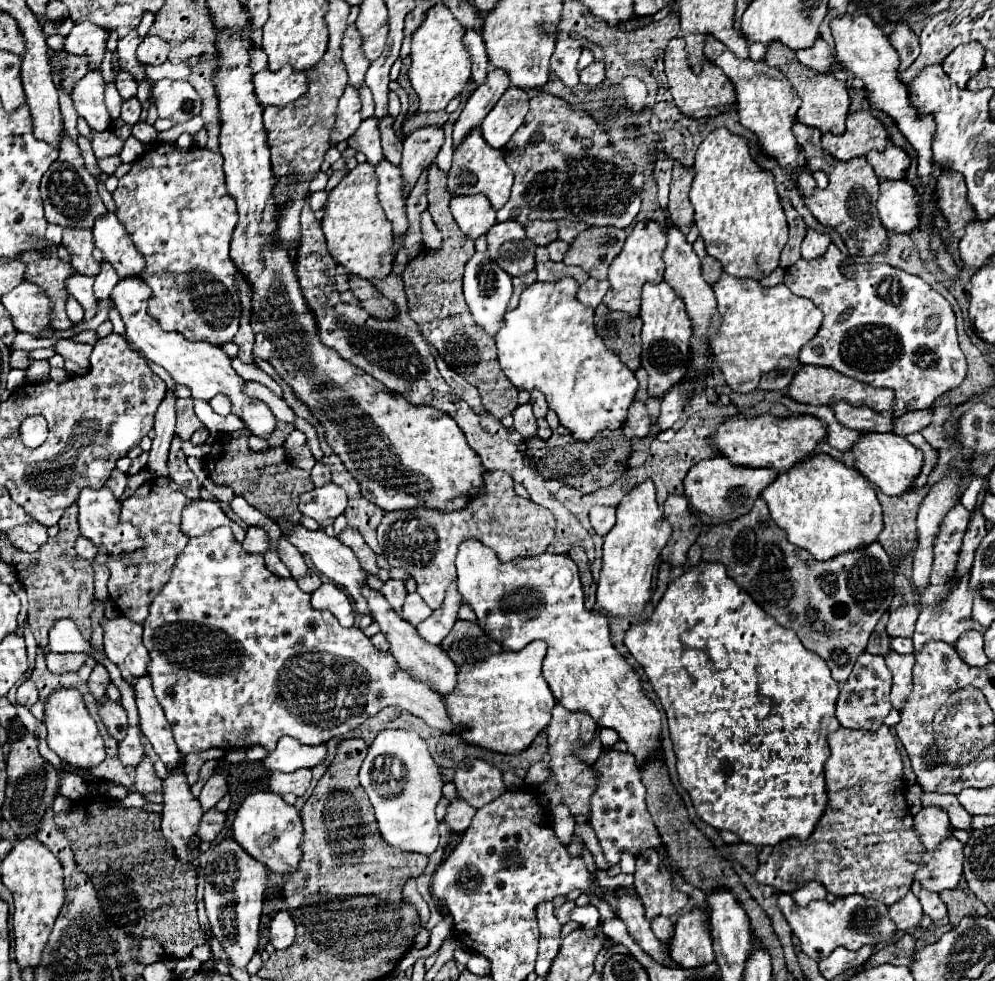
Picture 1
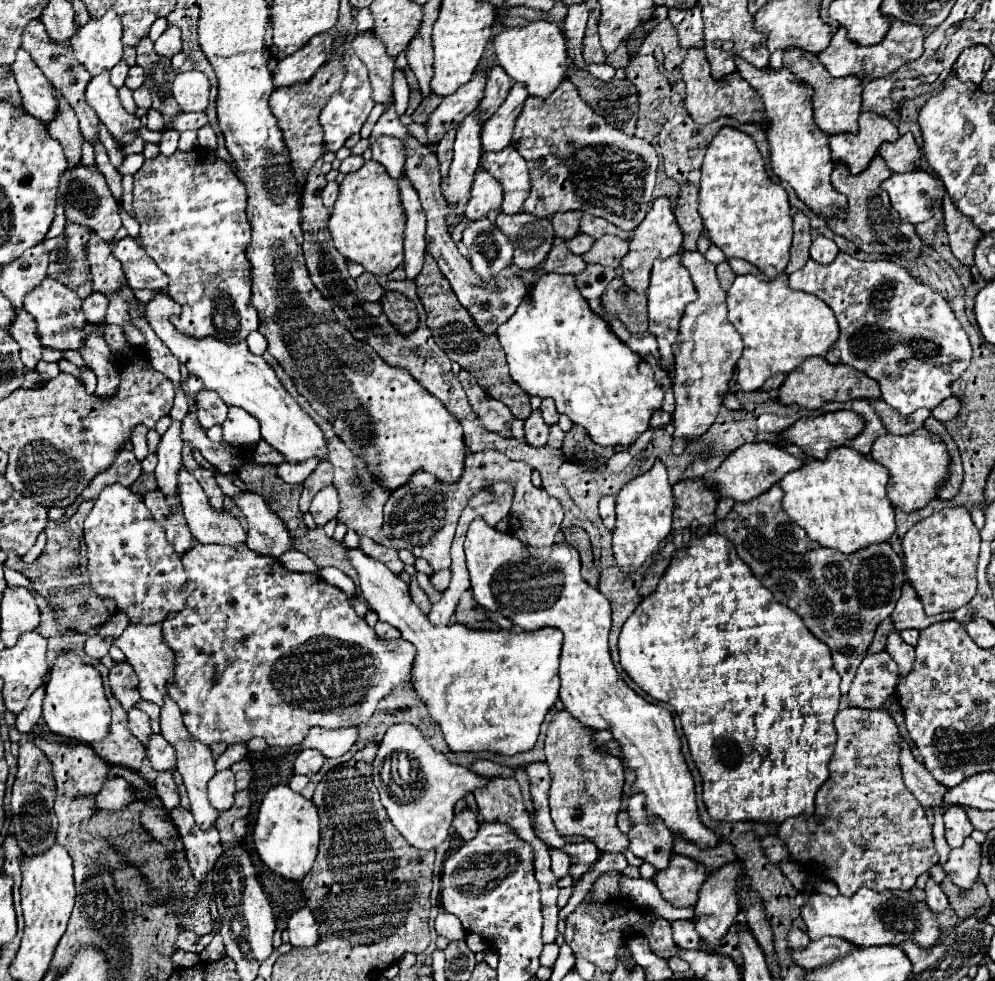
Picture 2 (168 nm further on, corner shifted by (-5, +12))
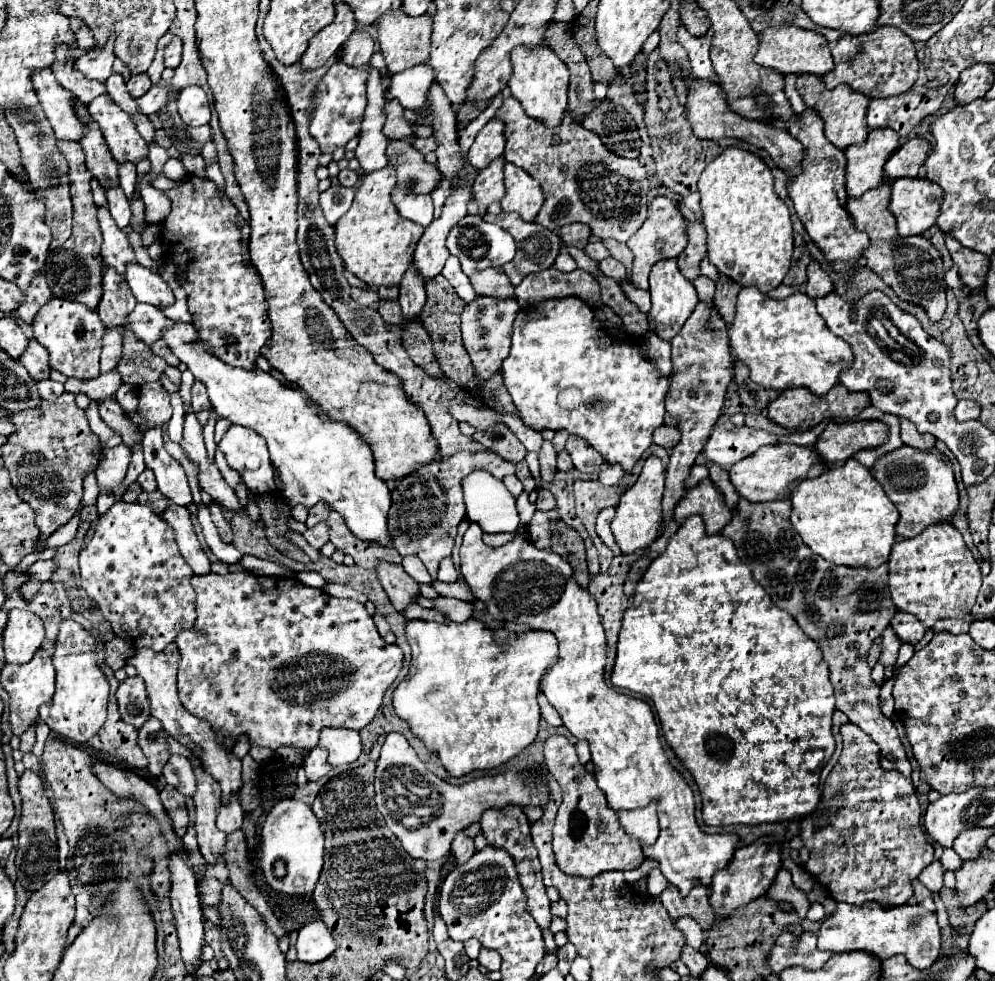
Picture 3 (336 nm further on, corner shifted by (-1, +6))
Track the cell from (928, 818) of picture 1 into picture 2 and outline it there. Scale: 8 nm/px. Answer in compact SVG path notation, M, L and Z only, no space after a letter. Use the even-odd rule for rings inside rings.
M948 807L948 809L944 809L942 817L944 817L944 827L946 827L944 837L946 837L948 845L950 847L960 847L964 837L968 837L970 831L974 829L970 825L964 809L962 807Z

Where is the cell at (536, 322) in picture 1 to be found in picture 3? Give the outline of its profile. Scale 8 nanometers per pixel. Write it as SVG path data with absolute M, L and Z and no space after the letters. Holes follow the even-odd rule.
M576 297L548 299L522 307L514 319L512 349L504 359L502 377L526 427L532 427L534 431L566 429L568 433L586 439L610 465L622 465L626 473L632 471L642 453L652 445L654 429L664 425L664 397L670 379L656 371L654 363L644 357L634 341L608 335L596 319L594 309Z

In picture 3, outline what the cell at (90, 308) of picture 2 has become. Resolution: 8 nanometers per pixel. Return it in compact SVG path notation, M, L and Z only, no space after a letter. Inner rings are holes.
M106 327L106 333L104 333L104 339L102 339L102 357L100 357L102 373L116 369L120 359L122 359L122 333L120 331L108 331L108 327Z

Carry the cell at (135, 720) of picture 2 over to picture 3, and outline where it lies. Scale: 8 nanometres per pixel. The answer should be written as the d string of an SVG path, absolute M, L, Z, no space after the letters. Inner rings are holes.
M148 719L148 723L138 731L138 743L148 757L148 771L156 777L162 775L164 765L170 759L170 751L166 751L166 733L158 719Z

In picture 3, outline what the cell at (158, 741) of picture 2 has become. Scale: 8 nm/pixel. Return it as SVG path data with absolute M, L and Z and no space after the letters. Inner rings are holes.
M172 755L164 767L164 779L168 785L176 787L184 797L196 795L196 775L192 763L182 755Z

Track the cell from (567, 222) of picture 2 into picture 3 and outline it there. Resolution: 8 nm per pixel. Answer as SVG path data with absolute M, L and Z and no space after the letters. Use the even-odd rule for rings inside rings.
M570 223L560 229L560 237L566 245L574 245L578 249L584 249L590 241L590 227L584 223Z

